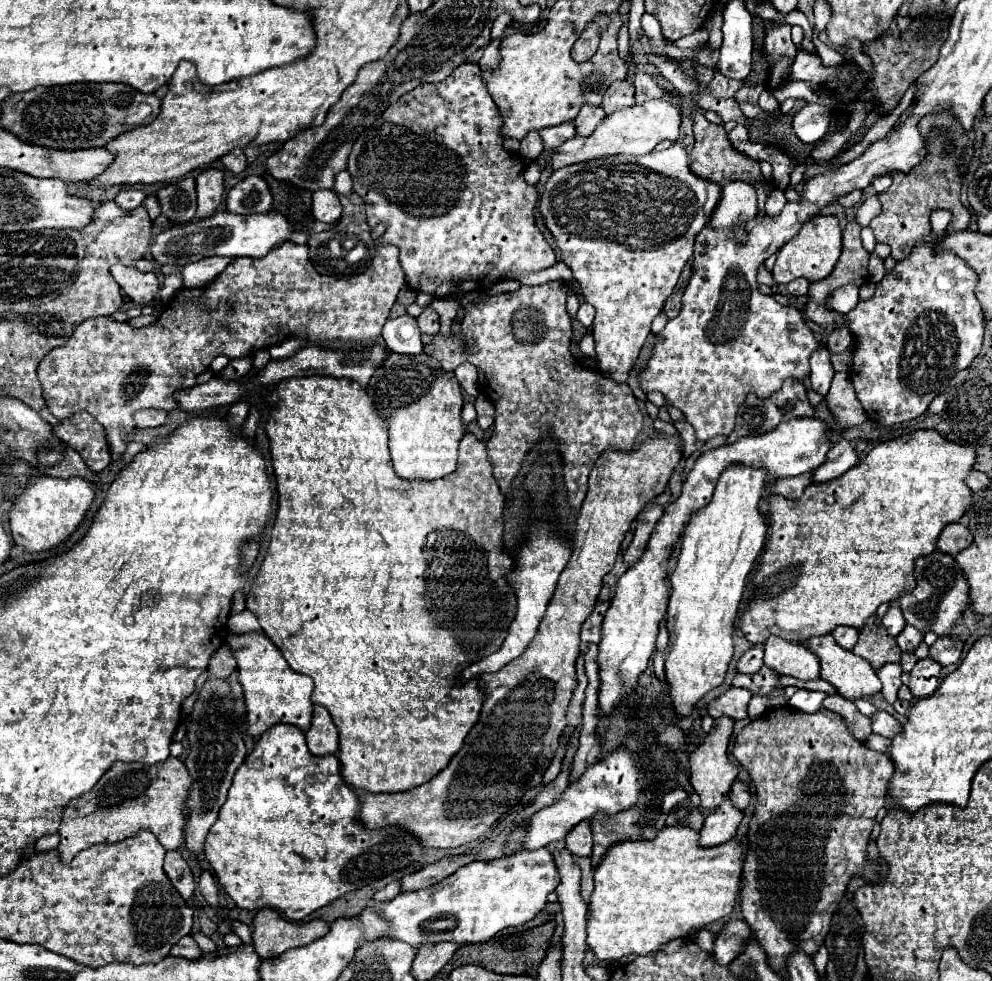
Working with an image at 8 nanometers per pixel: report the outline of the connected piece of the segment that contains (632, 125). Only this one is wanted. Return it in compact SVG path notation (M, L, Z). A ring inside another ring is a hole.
M649 100L644 103L635 103L625 110L617 110L613 114L609 114L591 136L587 136L587 138L573 136L565 144L561 144L555 150L551 164L557 170L563 166L571 166L575 162L587 162L587 160L595 160L595 158L603 158L603 156L647 154L663 140L671 140L671 142L677 140L679 128L681 128L681 116L683 116L683 106L669 102L669 100Z

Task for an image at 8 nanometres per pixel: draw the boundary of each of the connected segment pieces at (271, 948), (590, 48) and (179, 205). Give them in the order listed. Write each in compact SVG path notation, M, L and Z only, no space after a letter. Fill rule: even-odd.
M259 910L253 918L253 946L255 952L265 958L277 958L285 950L307 946L325 936L329 926L323 920L309 920L305 924L289 922L275 910Z
M599 12L595 16L595 20L587 24L587 28L583 30L583 34L579 36L579 40L573 46L573 58L577 62L589 60L595 54L595 50L597 50L597 46L601 42L601 34L607 28L607 24L609 24L609 16L605 12Z
M183 178L179 182L167 184L157 192L161 204L161 214L175 224L187 224L195 216L197 198L195 198L195 180Z

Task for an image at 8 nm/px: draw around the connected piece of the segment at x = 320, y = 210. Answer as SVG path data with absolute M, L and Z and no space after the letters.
M315 190L313 192L313 216L319 222L335 222L341 216L341 204L333 190Z

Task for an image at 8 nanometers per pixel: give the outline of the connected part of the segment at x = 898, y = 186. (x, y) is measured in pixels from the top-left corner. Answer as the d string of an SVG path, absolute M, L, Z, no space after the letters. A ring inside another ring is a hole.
M935 112L931 116L925 116L919 122L919 130L925 138L925 158L907 174L889 172L893 184L879 194L883 212L869 224L875 232L877 242L891 246L891 256L897 262L907 258L917 242L925 240L927 236L935 236L929 222L929 216L931 212L935 212L935 208L947 208L953 214L953 220L943 236L969 230L971 224L971 214L961 204L961 188L965 184L965 172L969 170L975 154L971 140L973 134L963 130L959 120L951 112Z

